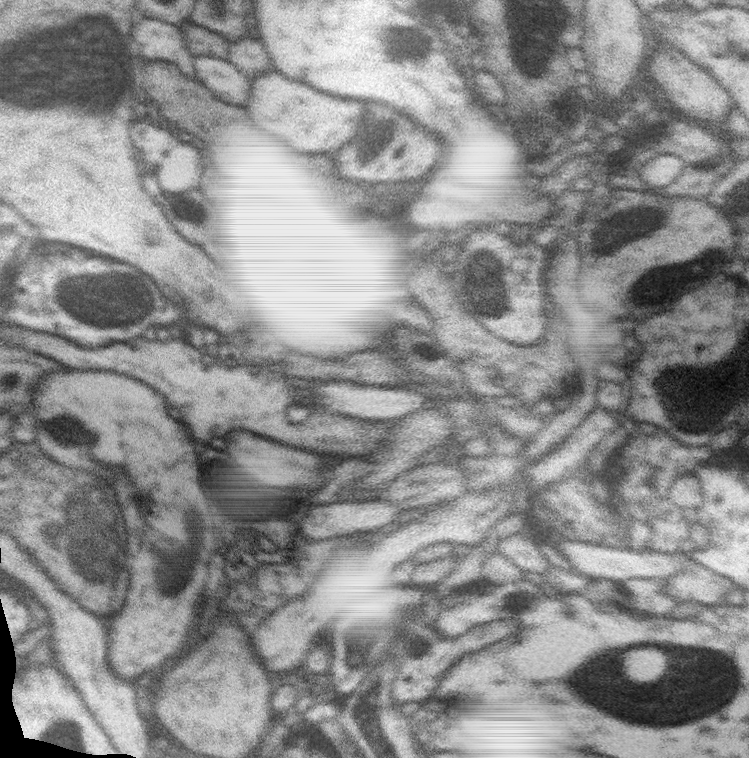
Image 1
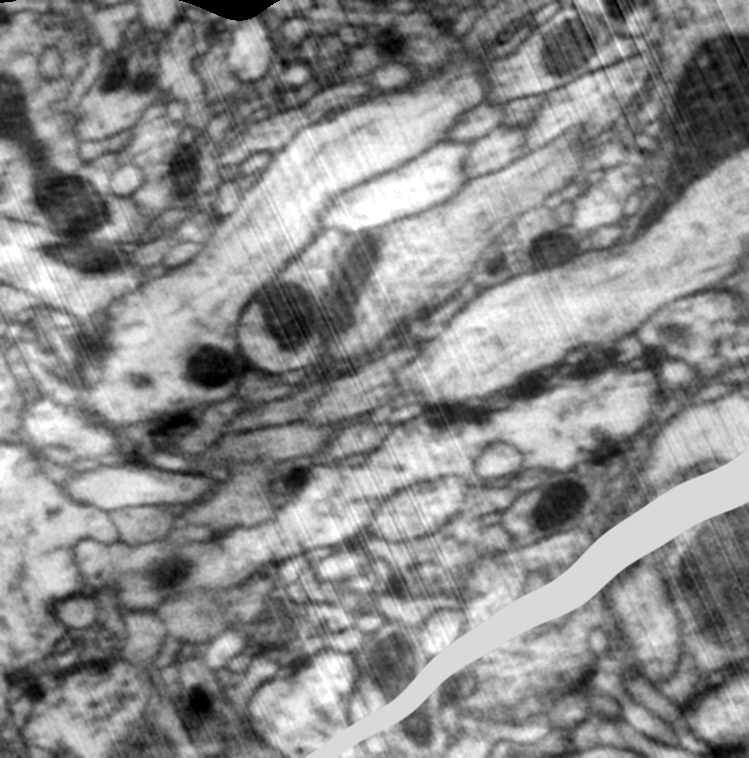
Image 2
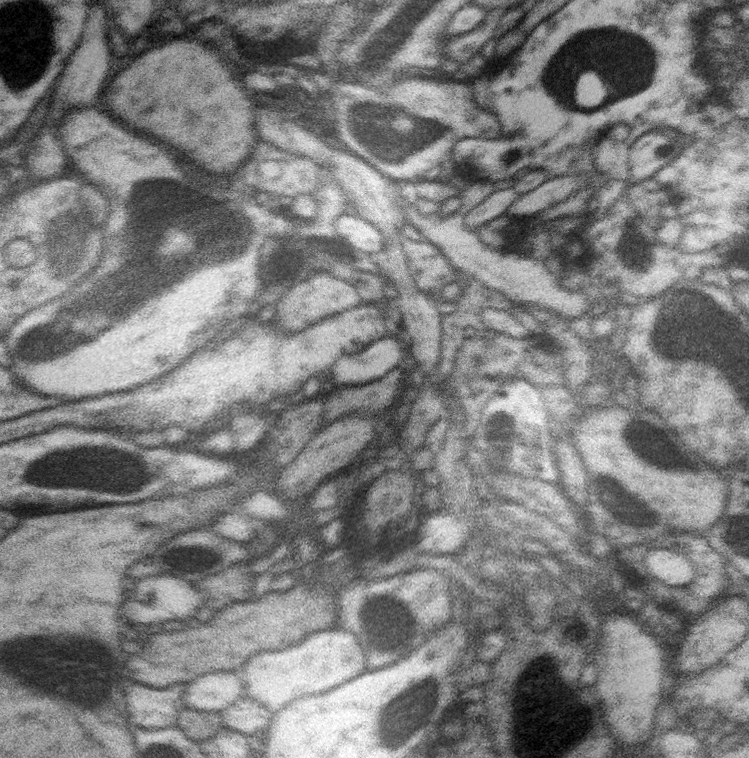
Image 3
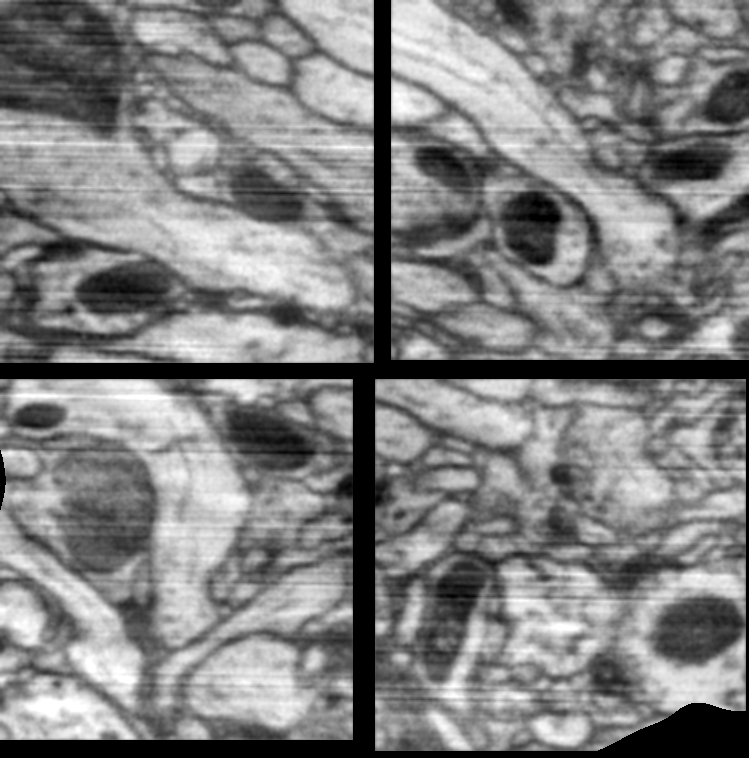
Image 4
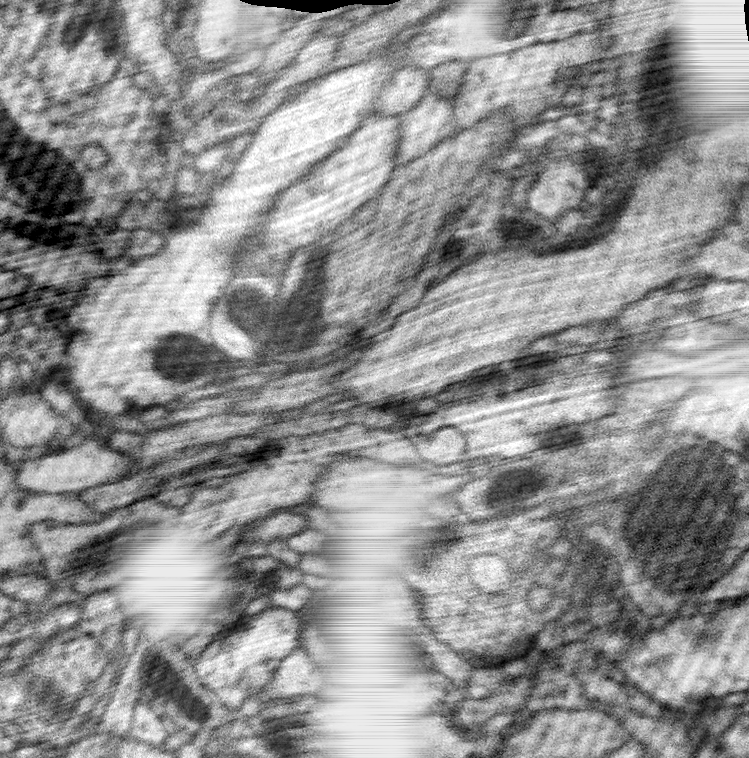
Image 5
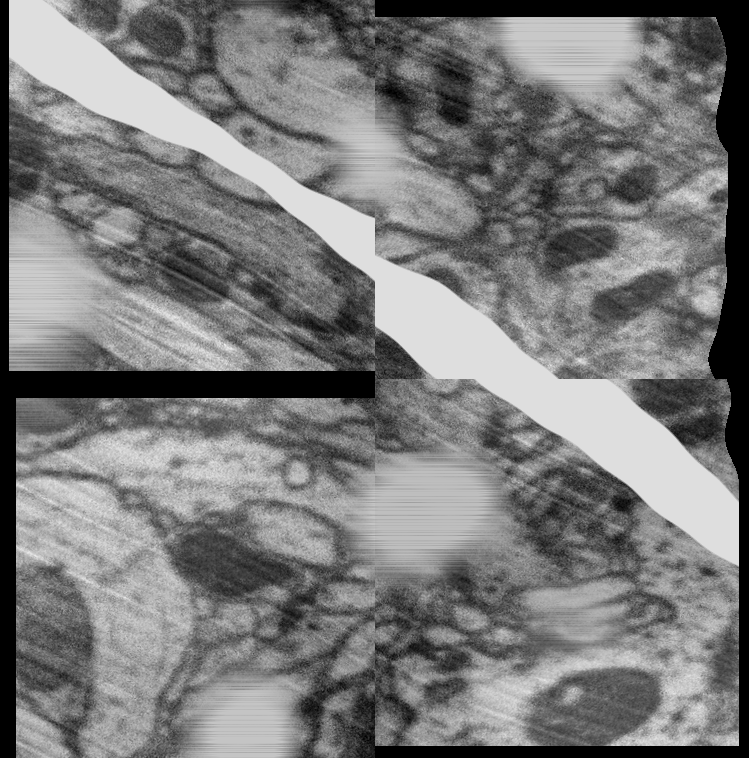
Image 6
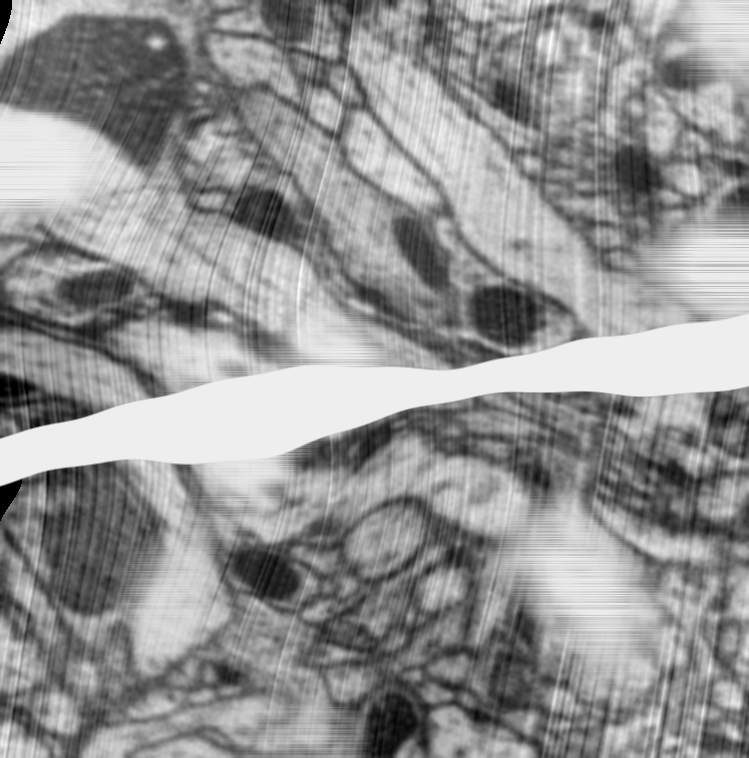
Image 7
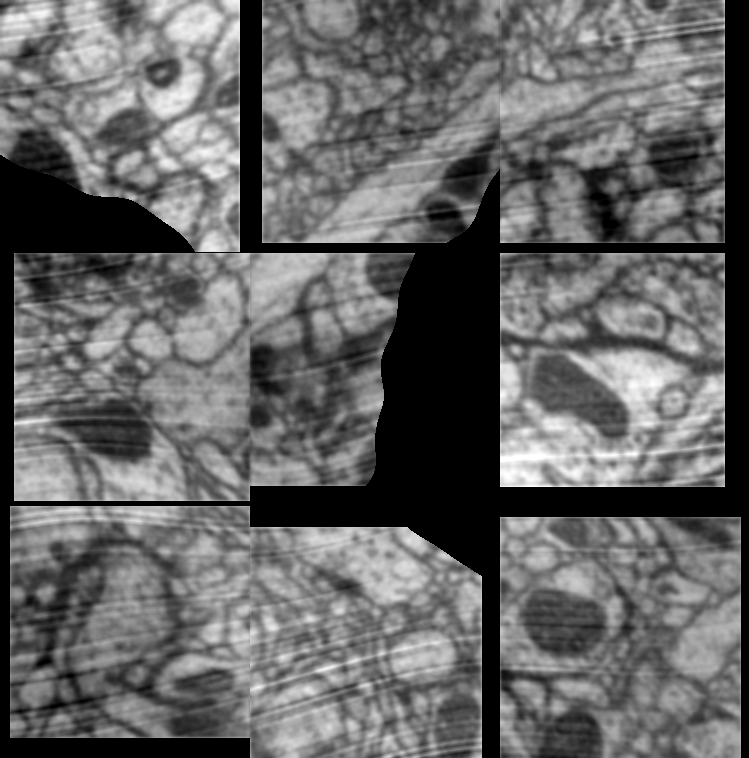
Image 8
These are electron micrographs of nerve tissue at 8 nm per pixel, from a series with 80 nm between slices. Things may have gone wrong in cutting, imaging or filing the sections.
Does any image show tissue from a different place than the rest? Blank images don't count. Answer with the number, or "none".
8

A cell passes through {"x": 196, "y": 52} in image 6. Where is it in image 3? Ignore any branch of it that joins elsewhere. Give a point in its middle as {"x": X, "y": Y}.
{"x": 228, "y": 755}

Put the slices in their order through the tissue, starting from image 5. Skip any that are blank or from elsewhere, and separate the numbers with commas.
5, 2, 7, 4, 6, 1, 3

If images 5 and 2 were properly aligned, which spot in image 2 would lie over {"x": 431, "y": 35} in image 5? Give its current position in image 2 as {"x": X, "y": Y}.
{"x": 490, "y": 79}

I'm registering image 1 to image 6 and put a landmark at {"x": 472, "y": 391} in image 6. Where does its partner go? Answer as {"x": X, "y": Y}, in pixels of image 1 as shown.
{"x": 552, "y": 334}

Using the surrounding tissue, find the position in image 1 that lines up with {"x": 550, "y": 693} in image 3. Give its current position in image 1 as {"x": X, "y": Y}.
{"x": 538, "y": 41}

